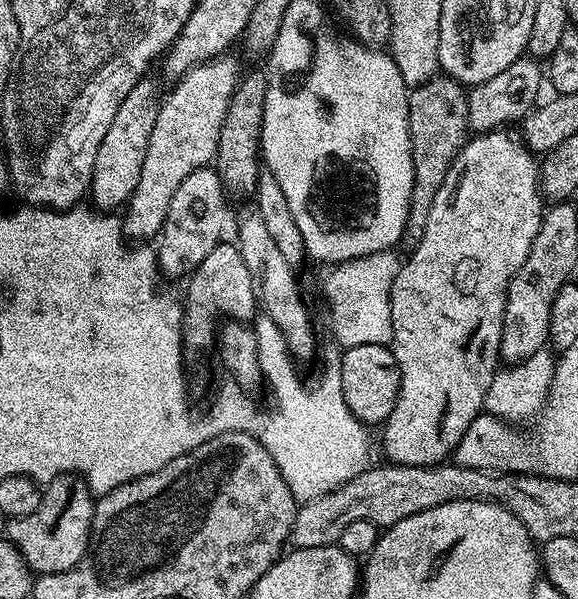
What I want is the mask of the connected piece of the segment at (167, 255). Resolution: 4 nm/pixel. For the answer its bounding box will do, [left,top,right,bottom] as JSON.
[157,168,227,275]

